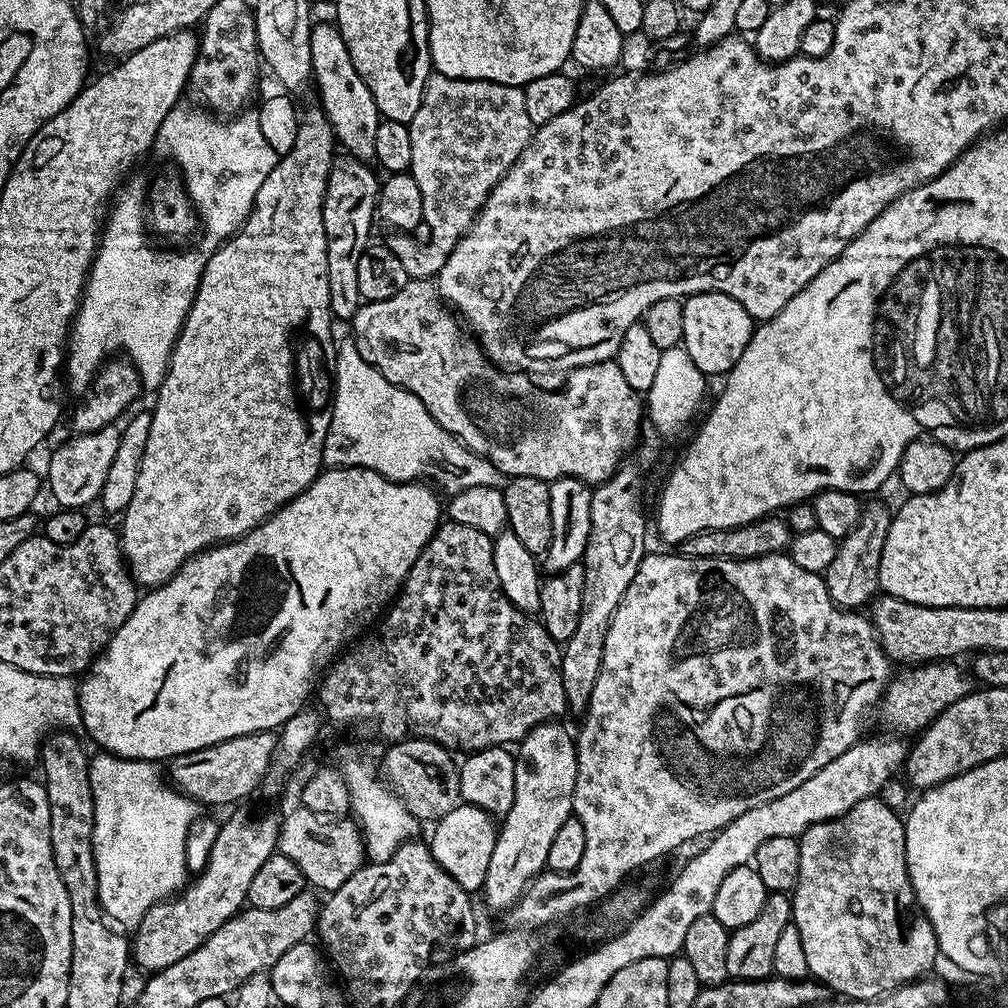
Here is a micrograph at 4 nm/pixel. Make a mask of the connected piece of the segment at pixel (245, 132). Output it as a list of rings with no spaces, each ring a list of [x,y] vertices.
[[[174,107],[166,114],[156,135],[154,152],[181,168],[177,169],[183,175],[188,197],[200,218],[202,236],[204,232],[205,253],[211,254],[232,235],[232,212],[252,211],[258,190],[270,170],[274,170],[278,157],[268,148],[255,111],[245,110],[228,119],[217,118],[203,107],[184,107]]]

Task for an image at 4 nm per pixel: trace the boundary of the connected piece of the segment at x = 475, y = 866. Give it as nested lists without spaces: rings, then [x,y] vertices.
[[[461,802],[456,805],[454,810],[450,810],[450,814],[435,821],[433,828],[436,829],[432,832],[430,847],[431,854],[438,862],[438,866],[442,866],[442,870],[446,870],[446,874],[450,874],[450,878],[454,878],[454,882],[458,882],[458,886],[465,888],[468,893],[479,893],[483,889],[486,874],[490,870],[490,858],[494,854],[494,846],[496,845],[497,821],[478,806]]]

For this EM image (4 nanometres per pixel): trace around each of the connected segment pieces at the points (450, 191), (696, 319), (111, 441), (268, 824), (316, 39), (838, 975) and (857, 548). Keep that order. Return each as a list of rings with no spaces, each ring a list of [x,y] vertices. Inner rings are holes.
[[[432,74],[429,75],[426,86],[424,87],[424,97],[418,106],[418,114],[414,114],[414,118],[412,119],[412,123],[408,125],[408,129],[410,130],[410,158],[412,159],[410,175],[414,178],[414,182],[418,182],[418,190],[422,190],[424,220],[430,222],[433,236],[430,243],[420,244],[409,233],[394,232],[390,234],[392,235],[390,238],[387,237],[386,243],[394,256],[405,267],[409,279],[433,279],[436,275],[439,275],[442,266],[445,265],[456,243],[466,235],[468,227],[475,222],[476,215],[480,212],[480,207],[484,205],[486,198],[494,190],[496,183],[510,170],[510,166],[514,166],[514,162],[520,158],[522,150],[526,150],[526,146],[532,141],[534,126],[530,122],[530,114],[526,114],[526,98],[524,97],[523,87],[515,84],[499,84],[498,82],[490,82],[489,80],[463,80],[462,78],[446,78],[439,74]]]
[[[699,292],[684,300],[682,330],[682,346],[690,358],[694,358],[694,366],[698,366],[705,377],[720,378],[736,365],[738,358],[742,358],[742,350],[746,350],[754,331],[754,321],[734,298],[721,292]]]
[[[116,424],[106,426],[102,430],[94,430],[90,434],[76,434],[65,444],[60,444],[52,452],[48,460],[48,476],[46,472],[46,488],[52,491],[60,508],[87,509],[87,504],[99,501],[102,482],[106,482],[106,473],[114,463],[114,454],[118,451],[120,428]]]
[[[236,812],[228,821],[223,821],[204,869],[195,873],[182,894],[150,906],[140,925],[134,929],[130,952],[135,967],[137,964],[145,968],[145,973],[151,974],[166,966],[174,966],[174,962],[186,958],[190,950],[198,950],[198,946],[202,946],[202,942],[206,942],[222,922],[237,915],[245,907],[254,874],[258,874],[266,858],[277,855],[280,822],[279,815],[260,816],[255,820],[248,812]]]
[[[317,23],[309,38],[312,55],[312,77],[314,85],[320,91],[319,107],[324,109],[330,122],[336,143],[347,155],[357,156],[365,162],[376,159],[375,144],[378,142],[378,126],[382,119],[378,106],[374,102],[374,94],[370,94],[370,86],[362,82],[362,74],[354,70],[354,62],[350,58],[350,50],[342,38],[340,29],[335,23]]]
[[[873,798],[858,802],[850,811],[832,820],[820,821],[810,826],[798,837],[800,841],[800,857],[798,858],[798,882],[792,889],[792,923],[798,926],[798,934],[802,934],[802,951],[806,954],[806,966],[811,979],[824,985],[825,989],[832,988],[837,997],[850,1000],[877,1000],[887,992],[900,988],[904,984],[911,984],[914,980],[927,977],[932,963],[938,960],[936,935],[930,922],[924,916],[920,903],[910,882],[910,874],[904,857],[904,820],[894,809],[890,809],[880,798]]]
[[[882,501],[873,504],[865,503],[860,509],[858,526],[850,530],[843,540],[837,543],[837,553],[834,560],[822,575],[824,585],[830,598],[845,610],[860,610],[877,595],[880,588],[880,563],[882,562],[882,546],[886,546],[886,534],[890,534],[893,509],[887,508]]]

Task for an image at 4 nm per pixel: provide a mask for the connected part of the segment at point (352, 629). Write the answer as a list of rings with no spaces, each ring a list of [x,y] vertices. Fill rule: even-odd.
[[[329,468],[321,471],[310,487],[282,505],[269,520],[264,520],[257,528],[236,540],[205,548],[189,558],[165,584],[145,591],[137,599],[130,618],[122,622],[120,629],[92,661],[91,668],[78,684],[80,723],[83,730],[88,731],[89,738],[97,744],[95,747],[127,760],[168,762],[177,756],[185,756],[242,734],[271,732],[294,718],[294,714],[298,714],[298,710],[309,703],[308,695],[311,692],[313,695],[318,680],[316,667],[320,660],[324,666],[331,665],[337,653],[351,645],[369,627],[367,624],[372,619],[375,621],[395,601],[404,587],[404,579],[408,577],[408,571],[414,566],[418,554],[422,554],[442,523],[442,500],[440,504],[435,491],[435,487],[424,482],[396,484],[382,474],[365,468]]]

